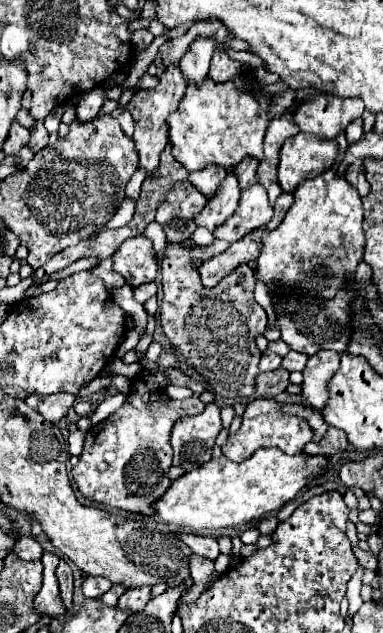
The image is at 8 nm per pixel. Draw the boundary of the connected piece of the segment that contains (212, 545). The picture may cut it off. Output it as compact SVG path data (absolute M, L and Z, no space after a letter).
M181 534L179 536L197 556L215 560L219 556L219 544L215 536L197 536L197 534Z

